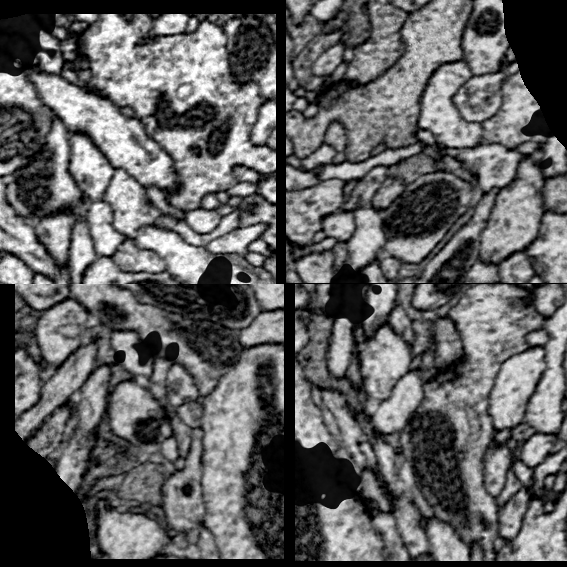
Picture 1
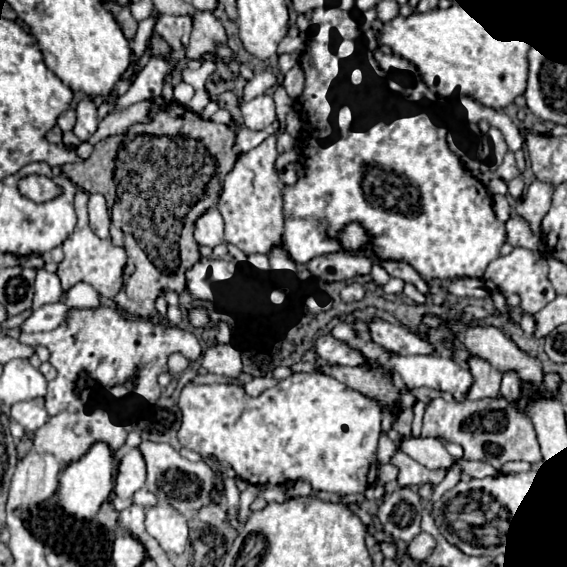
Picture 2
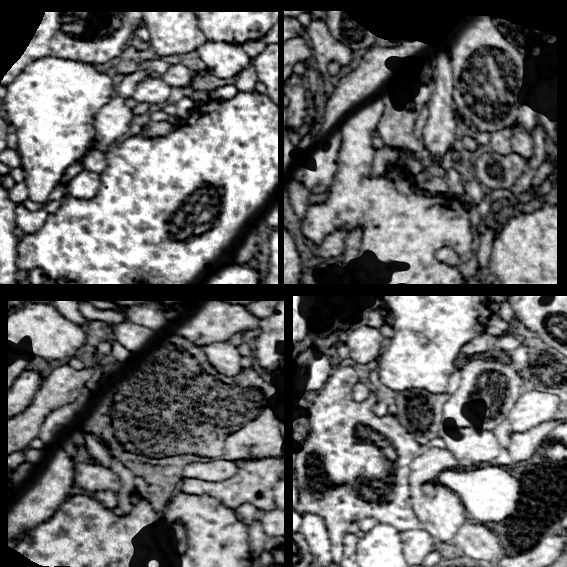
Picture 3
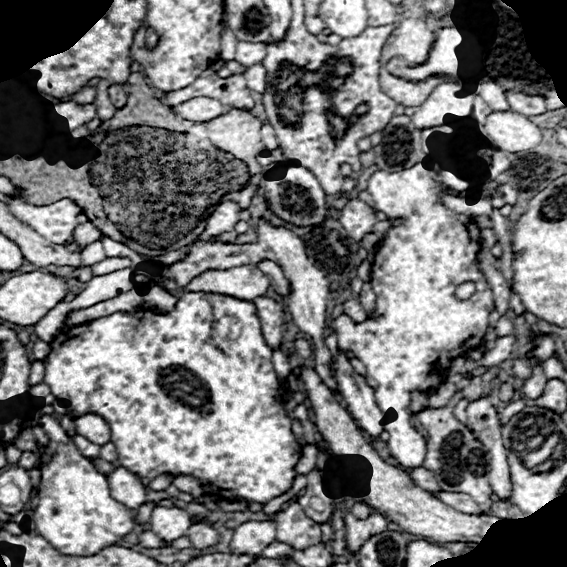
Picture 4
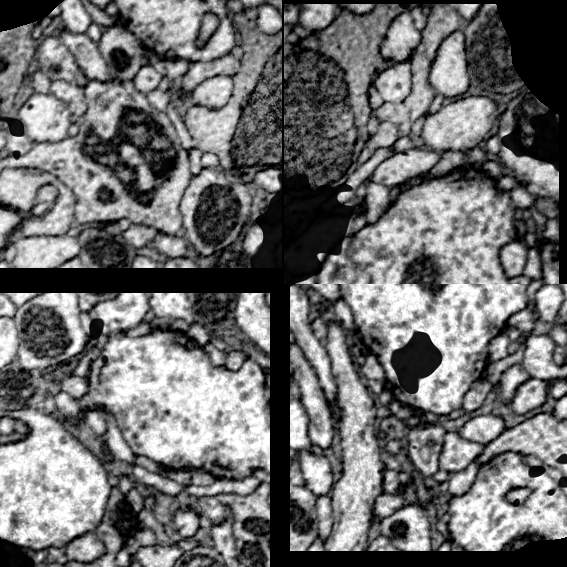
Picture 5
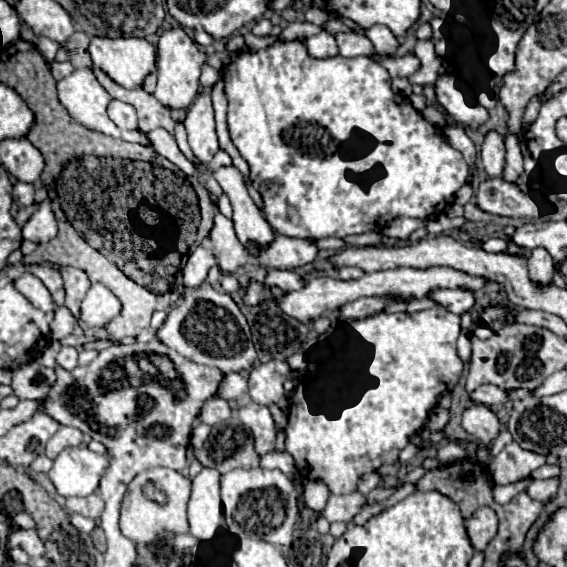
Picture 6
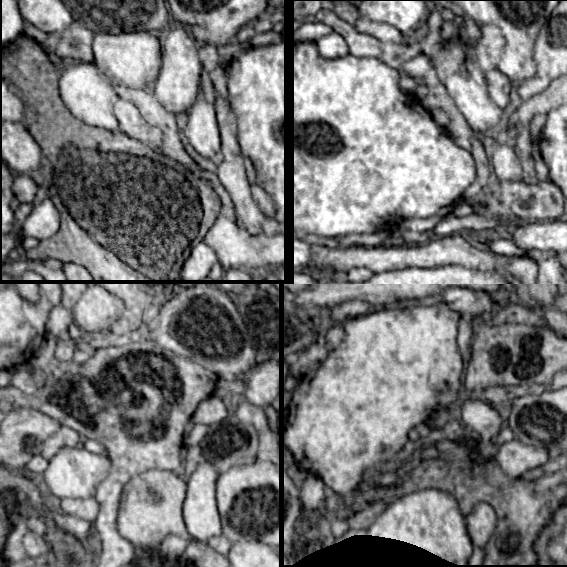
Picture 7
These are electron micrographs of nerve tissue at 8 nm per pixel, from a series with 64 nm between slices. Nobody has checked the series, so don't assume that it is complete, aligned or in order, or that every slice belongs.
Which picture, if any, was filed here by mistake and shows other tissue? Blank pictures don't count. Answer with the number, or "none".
1

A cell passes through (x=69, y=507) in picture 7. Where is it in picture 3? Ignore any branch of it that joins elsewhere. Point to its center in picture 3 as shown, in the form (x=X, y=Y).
(x=417, y=544)

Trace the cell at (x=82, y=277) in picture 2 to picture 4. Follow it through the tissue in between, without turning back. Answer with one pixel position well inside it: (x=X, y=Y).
(x=234, y=91)

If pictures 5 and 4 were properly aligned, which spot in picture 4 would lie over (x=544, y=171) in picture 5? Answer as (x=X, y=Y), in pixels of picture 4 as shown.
(x=9, y=389)

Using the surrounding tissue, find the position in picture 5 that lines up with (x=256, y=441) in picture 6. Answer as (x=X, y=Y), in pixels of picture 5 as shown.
(x=110, y=309)

